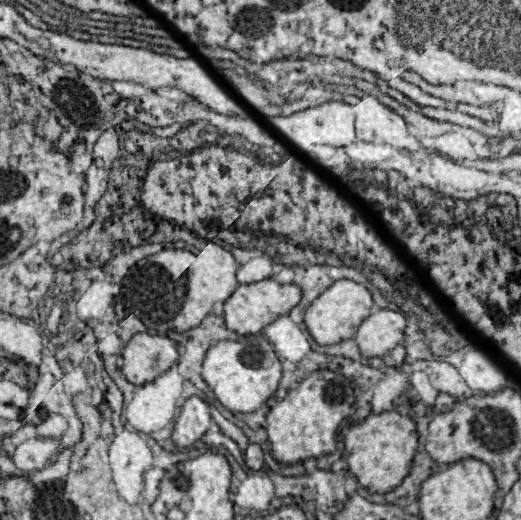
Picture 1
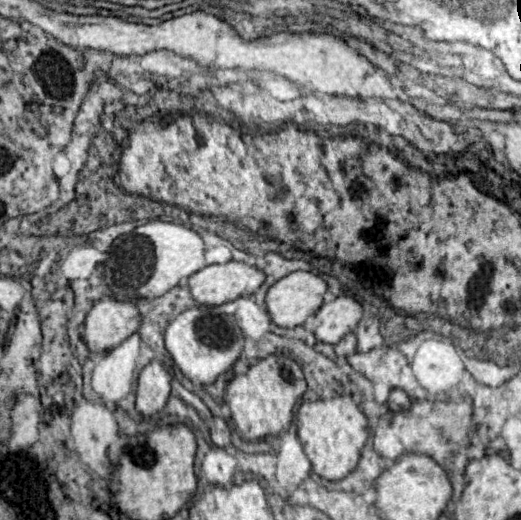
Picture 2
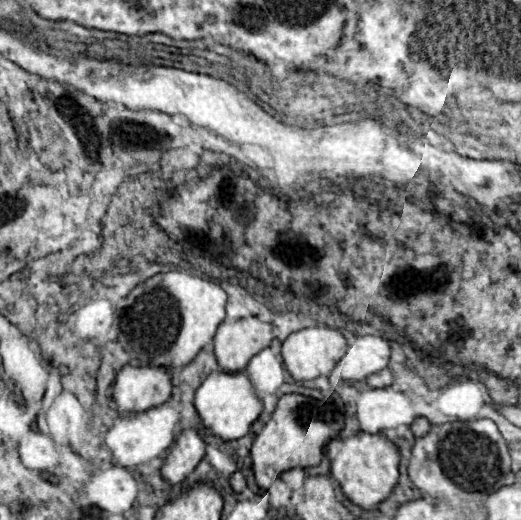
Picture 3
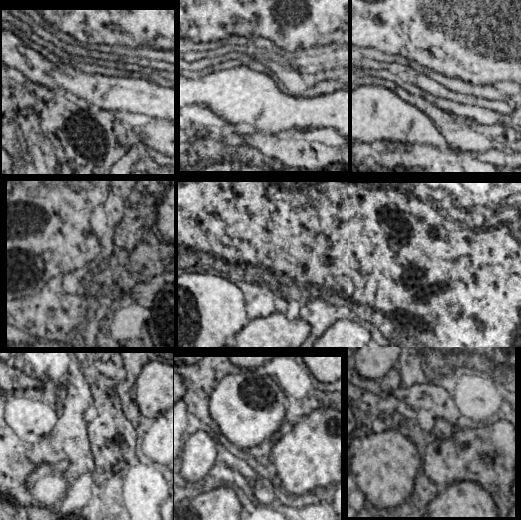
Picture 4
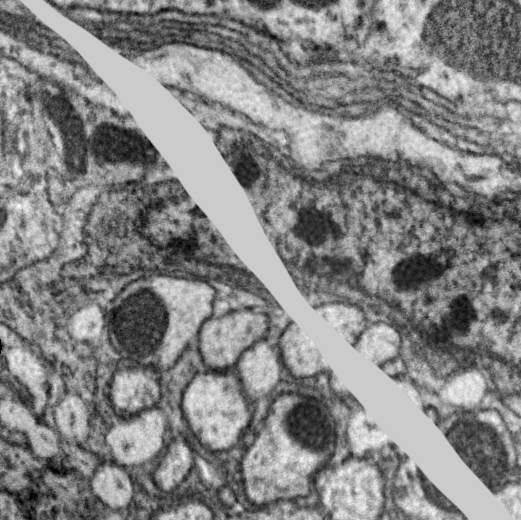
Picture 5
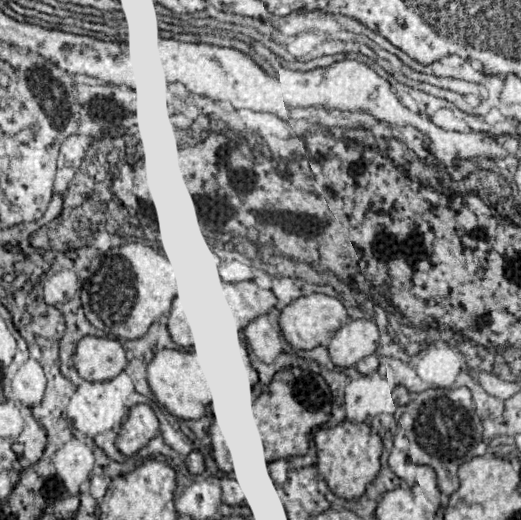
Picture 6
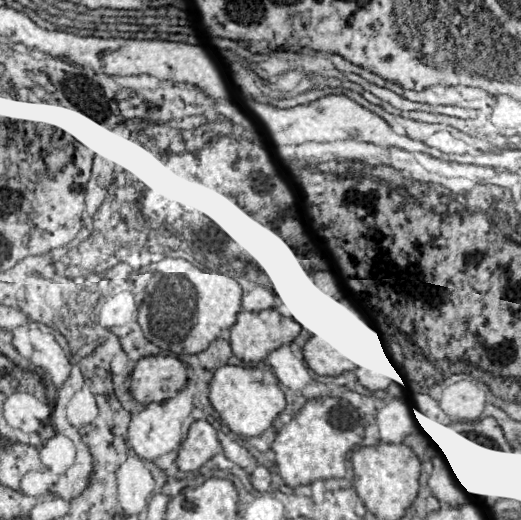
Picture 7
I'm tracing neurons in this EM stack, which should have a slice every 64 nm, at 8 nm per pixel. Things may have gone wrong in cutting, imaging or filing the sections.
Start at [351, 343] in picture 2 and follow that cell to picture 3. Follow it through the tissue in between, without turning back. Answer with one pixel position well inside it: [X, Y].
[382, 379]

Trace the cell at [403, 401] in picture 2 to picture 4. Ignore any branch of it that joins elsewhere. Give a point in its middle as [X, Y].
[442, 429]

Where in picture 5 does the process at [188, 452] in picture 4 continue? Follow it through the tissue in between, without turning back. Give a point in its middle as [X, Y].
[179, 461]

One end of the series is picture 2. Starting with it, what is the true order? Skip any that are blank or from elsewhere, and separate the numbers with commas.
2, 4, 1, 7, 6, 3, 5

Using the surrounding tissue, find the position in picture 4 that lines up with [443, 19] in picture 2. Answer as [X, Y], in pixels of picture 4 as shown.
[488, 61]

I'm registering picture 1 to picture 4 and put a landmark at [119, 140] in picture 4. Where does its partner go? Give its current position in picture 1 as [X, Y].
[109, 106]

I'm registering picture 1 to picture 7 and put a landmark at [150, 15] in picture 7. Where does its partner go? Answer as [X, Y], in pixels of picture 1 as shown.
[138, 24]

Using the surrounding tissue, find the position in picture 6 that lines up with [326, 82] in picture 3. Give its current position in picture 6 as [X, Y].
[327, 25]

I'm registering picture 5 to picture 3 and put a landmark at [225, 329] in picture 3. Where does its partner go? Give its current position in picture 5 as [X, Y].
[212, 323]

